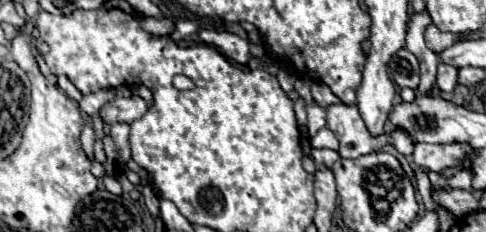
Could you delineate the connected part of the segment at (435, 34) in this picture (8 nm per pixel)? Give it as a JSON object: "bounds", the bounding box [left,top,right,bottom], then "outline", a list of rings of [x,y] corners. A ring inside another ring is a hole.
{"bounds":[426,25,458,53],"outline":[[[430,25],[426,29],[426,45],[434,51],[434,53],[440,53],[442,49],[454,45],[458,41],[458,35],[454,33],[442,33],[436,25]]]}

